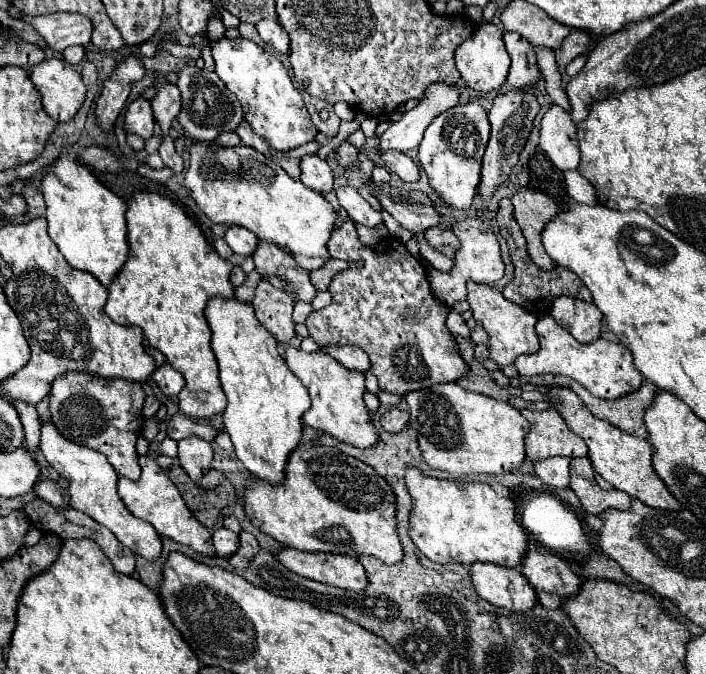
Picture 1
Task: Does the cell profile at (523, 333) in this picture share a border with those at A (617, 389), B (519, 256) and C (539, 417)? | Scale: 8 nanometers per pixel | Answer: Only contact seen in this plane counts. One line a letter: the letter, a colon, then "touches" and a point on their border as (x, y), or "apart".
A: touches (538, 342)
B: touches (518, 305)
C: apart

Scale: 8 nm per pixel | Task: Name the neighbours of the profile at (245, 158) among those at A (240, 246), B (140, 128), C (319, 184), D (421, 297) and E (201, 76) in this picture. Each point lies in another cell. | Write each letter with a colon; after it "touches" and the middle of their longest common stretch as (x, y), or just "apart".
A: touches (245, 228)
B: apart
C: touches (308, 187)
D: touches (327, 242)
E: touches (205, 139)

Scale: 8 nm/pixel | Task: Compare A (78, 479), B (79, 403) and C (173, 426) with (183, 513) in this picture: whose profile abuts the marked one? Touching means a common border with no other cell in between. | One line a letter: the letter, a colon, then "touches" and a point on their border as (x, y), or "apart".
A: touches (131, 512)
B: touches (131, 478)
C: apart

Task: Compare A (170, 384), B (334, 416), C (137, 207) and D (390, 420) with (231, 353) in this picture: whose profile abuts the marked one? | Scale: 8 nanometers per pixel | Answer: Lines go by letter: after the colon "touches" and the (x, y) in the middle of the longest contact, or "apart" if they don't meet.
A: apart
B: touches (302, 384)
C: touches (212, 349)
D: apart

